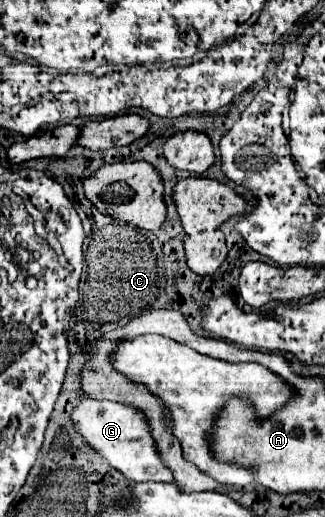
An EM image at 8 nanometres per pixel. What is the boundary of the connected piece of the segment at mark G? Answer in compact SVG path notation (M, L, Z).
M86 397L80 401L80 405L74 407L72 419L76 431L130 481L174 483L172 471L164 465L164 461L160 461L160 453L156 449L156 443L152 441L148 417L142 409L136 409L134 405L118 405L116 401L96 401Z

